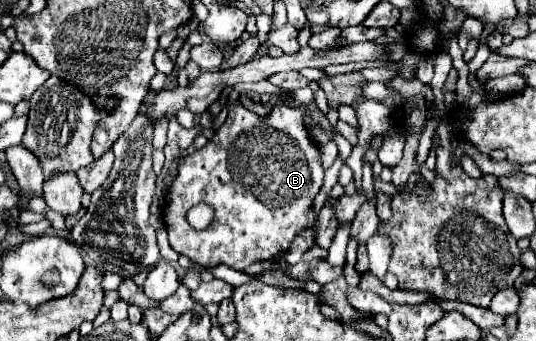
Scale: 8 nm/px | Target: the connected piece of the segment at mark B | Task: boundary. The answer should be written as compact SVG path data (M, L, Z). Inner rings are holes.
M240 103L230 105L228 119L214 131L214 137L202 149L180 159L178 175L164 205L164 223L172 249L188 255L202 267L216 267L218 263L224 263L238 271L244 271L256 261L274 259L286 253L292 241L308 229L308 211L324 183L320 155L318 145L310 139L308 129L302 123L300 109L280 105L274 107L270 115L260 117ZM196 203L206 203L214 209L214 221L204 231L194 231L186 221L186 211Z

